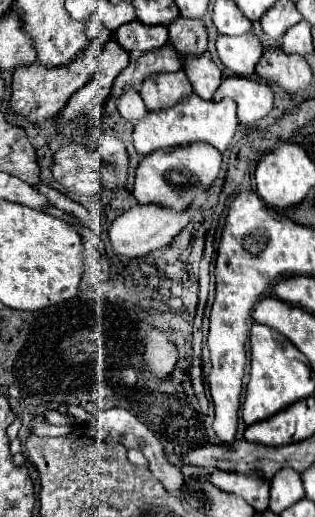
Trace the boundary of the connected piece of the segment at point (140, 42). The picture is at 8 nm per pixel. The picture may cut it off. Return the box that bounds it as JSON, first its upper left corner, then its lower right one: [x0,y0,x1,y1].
[113,22,169,52]

